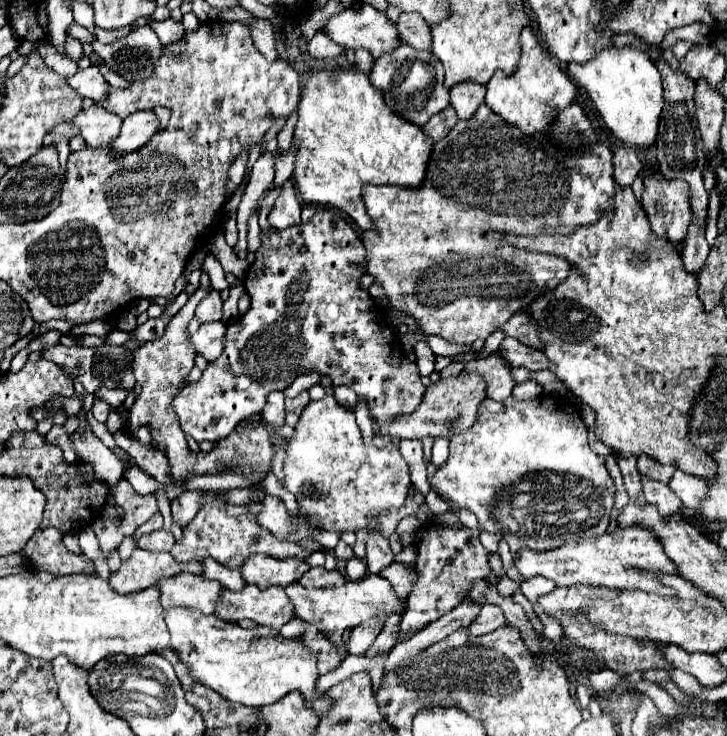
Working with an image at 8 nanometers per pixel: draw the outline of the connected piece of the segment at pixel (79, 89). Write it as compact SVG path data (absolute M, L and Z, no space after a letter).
M90 65L88 69L78 71L72 77L66 77L66 81L82 97L90 97L94 101L106 99L106 79L102 77L96 65Z

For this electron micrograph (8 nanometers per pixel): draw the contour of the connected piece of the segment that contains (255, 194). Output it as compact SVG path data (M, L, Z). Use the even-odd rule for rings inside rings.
M266 151L252 167L252 175L246 187L246 193L238 205L238 241L234 245L234 253L246 251L246 233L248 233L248 219L256 213L258 205L262 203L266 191L270 189L274 179L274 157Z

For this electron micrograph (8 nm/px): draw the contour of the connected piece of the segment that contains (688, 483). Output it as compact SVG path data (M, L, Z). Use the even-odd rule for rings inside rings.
M676 471L670 479L670 489L682 499L682 503L690 509L698 507L698 497L706 495L706 483L704 479L698 479L694 475L688 475L684 471Z

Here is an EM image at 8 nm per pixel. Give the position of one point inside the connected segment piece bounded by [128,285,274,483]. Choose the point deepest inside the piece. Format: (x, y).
(160, 366)

